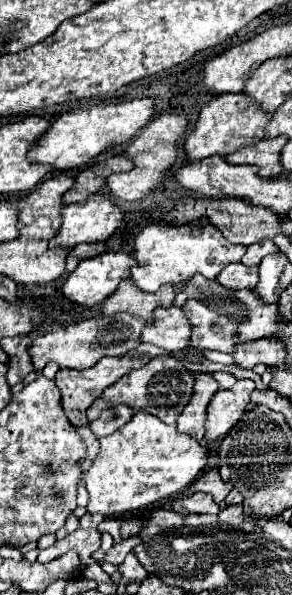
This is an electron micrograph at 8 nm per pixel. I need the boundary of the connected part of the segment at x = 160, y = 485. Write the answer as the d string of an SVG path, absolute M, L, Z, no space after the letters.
M136 412L130 424L100 438L100 454L84 476L90 494L88 512L120 516L126 512L146 510L152 504L182 492L182 488L186 488L186 484L206 468L206 462L208 448L198 440L178 432L176 426L162 424L162 420L152 414Z

